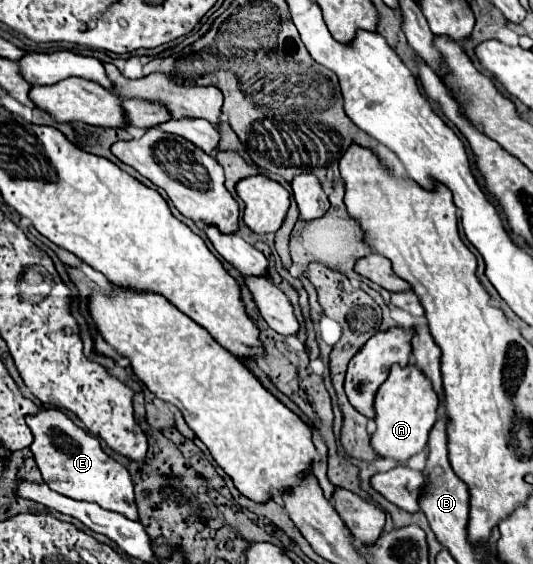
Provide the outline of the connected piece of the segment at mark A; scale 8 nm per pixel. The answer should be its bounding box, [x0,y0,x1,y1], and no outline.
[371,365,439,463]

